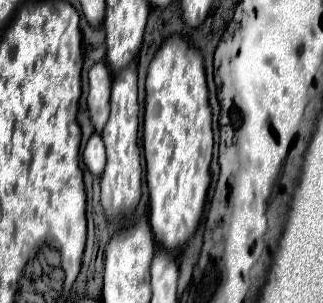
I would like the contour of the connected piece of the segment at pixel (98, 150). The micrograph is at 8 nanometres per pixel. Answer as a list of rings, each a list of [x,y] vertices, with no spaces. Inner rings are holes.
[[[93,133],[85,151],[83,151],[83,161],[89,167],[93,175],[101,175],[105,167],[105,145],[99,133]]]

